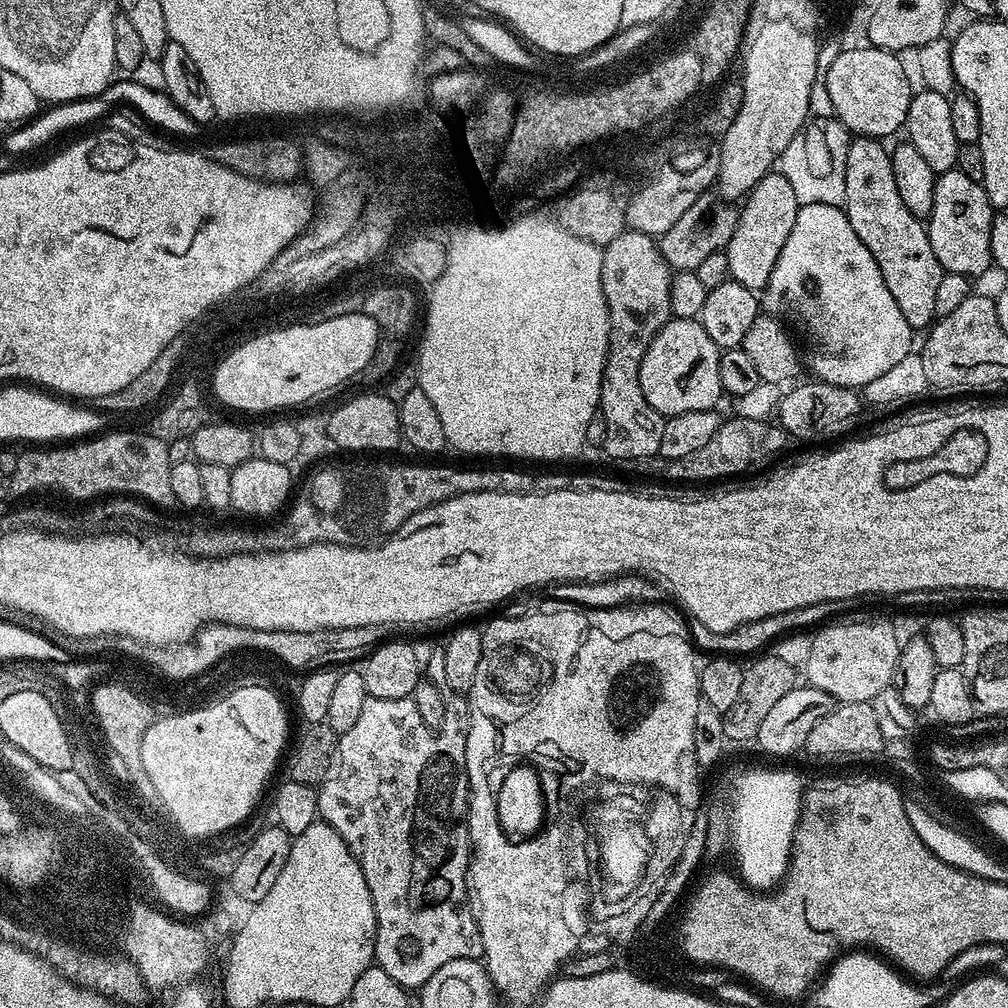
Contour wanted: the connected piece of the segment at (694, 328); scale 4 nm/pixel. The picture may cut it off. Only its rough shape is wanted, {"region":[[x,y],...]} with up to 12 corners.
{"region":[[699,319],[655,329],[640,363],[661,416],[713,411],[721,349]]}

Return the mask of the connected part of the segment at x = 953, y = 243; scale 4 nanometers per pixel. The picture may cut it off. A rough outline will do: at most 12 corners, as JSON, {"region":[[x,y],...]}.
{"region":[[937,175],[926,227],[945,272],[993,267],[981,181]]}

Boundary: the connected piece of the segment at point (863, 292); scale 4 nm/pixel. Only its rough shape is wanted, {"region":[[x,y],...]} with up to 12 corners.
{"region":[[800,205],[762,289],[825,384],[898,365],[914,329],[843,207]]}

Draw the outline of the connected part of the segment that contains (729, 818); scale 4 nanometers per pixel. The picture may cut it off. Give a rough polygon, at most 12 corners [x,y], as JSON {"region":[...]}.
{"region":[[740,762],[707,807],[706,851],[730,848],[748,887],[788,870],[806,790]]}

